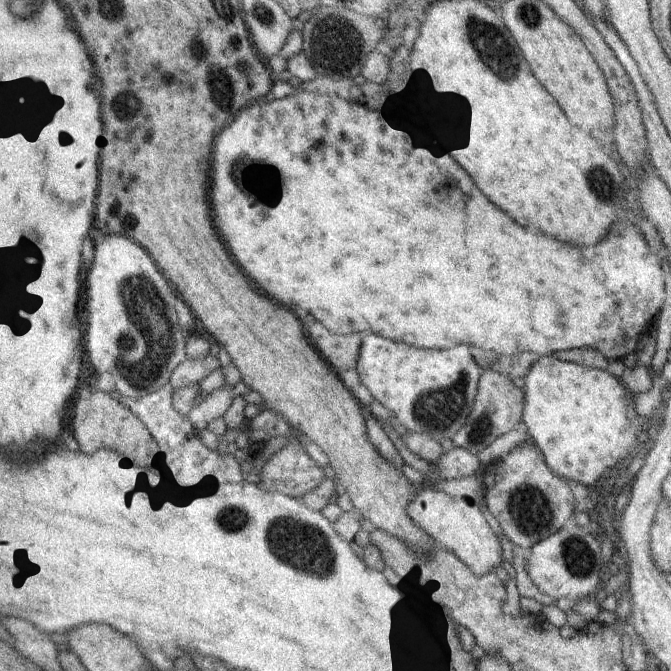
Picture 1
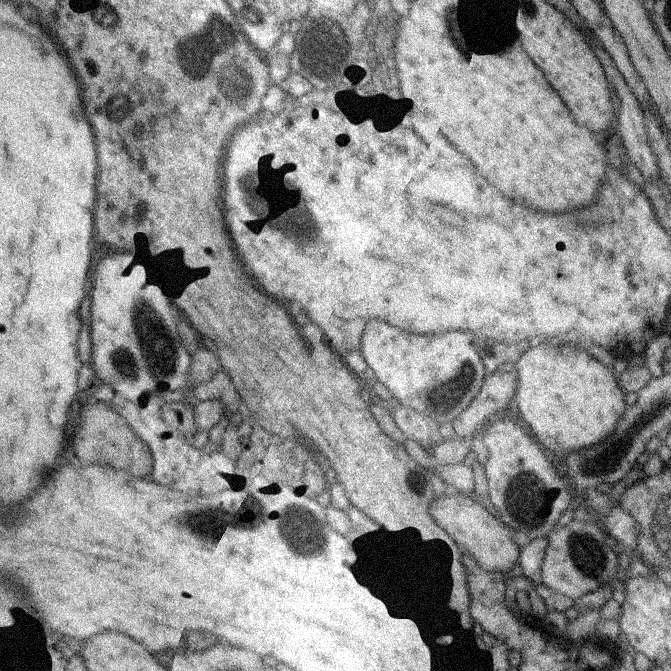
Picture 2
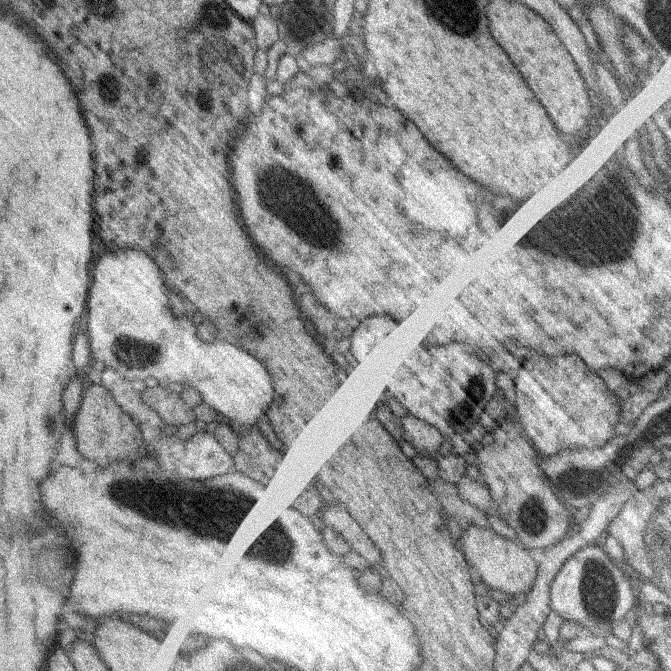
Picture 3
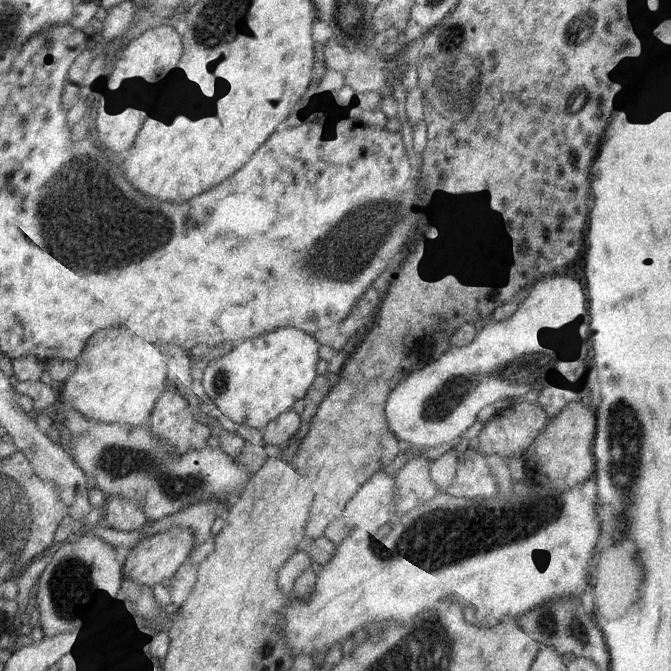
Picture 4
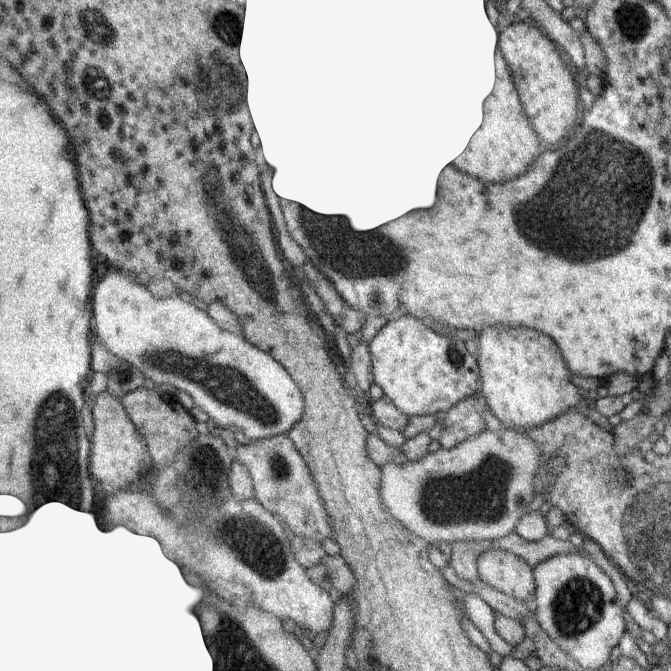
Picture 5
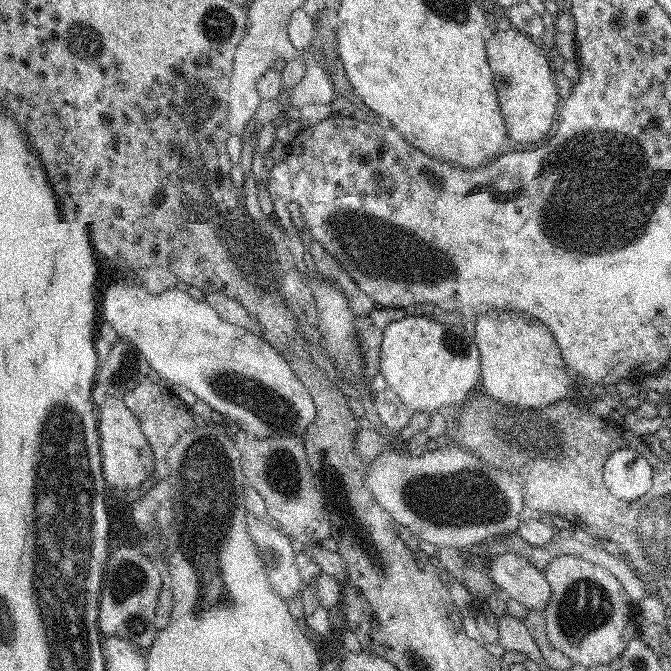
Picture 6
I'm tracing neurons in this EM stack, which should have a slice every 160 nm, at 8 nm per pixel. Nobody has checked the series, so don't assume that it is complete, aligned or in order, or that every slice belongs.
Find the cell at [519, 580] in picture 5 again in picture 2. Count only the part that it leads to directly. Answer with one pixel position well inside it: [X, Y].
[489, 541]

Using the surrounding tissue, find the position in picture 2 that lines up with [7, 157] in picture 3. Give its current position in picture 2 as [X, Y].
[8, 170]

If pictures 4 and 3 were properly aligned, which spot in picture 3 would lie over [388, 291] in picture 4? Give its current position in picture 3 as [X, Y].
[291, 279]

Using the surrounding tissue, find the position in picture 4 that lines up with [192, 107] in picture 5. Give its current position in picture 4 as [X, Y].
[490, 117]

